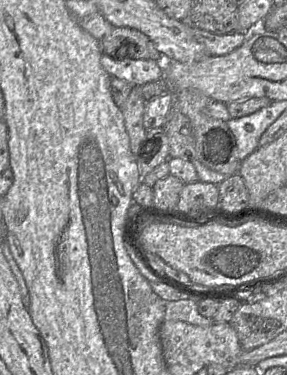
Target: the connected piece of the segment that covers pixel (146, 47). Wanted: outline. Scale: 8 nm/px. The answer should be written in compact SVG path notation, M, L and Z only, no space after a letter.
M115 27L100 40L100 46L102 53L117 59L152 59L162 63L164 60L146 35L127 27Z

